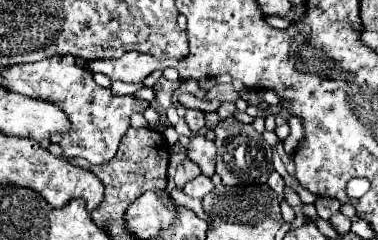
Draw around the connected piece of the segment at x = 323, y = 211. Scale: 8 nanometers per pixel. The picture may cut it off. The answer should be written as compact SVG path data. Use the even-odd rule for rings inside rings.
M317 197L314 204L318 216L324 220L329 220L332 215L339 212L341 207L341 203L338 200L327 197Z

